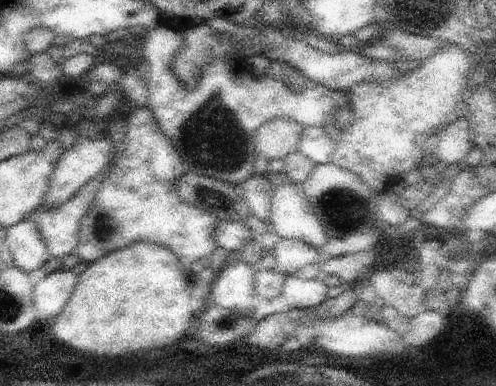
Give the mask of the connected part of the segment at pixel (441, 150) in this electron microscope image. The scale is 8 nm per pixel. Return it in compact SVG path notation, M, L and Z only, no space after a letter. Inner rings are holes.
M458 116L456 122L448 124L442 132L438 132L438 146L432 150L432 154L438 158L440 168L448 164L456 164L460 160L466 160L466 154L470 148L474 148L474 136L470 132L470 126L462 116Z

